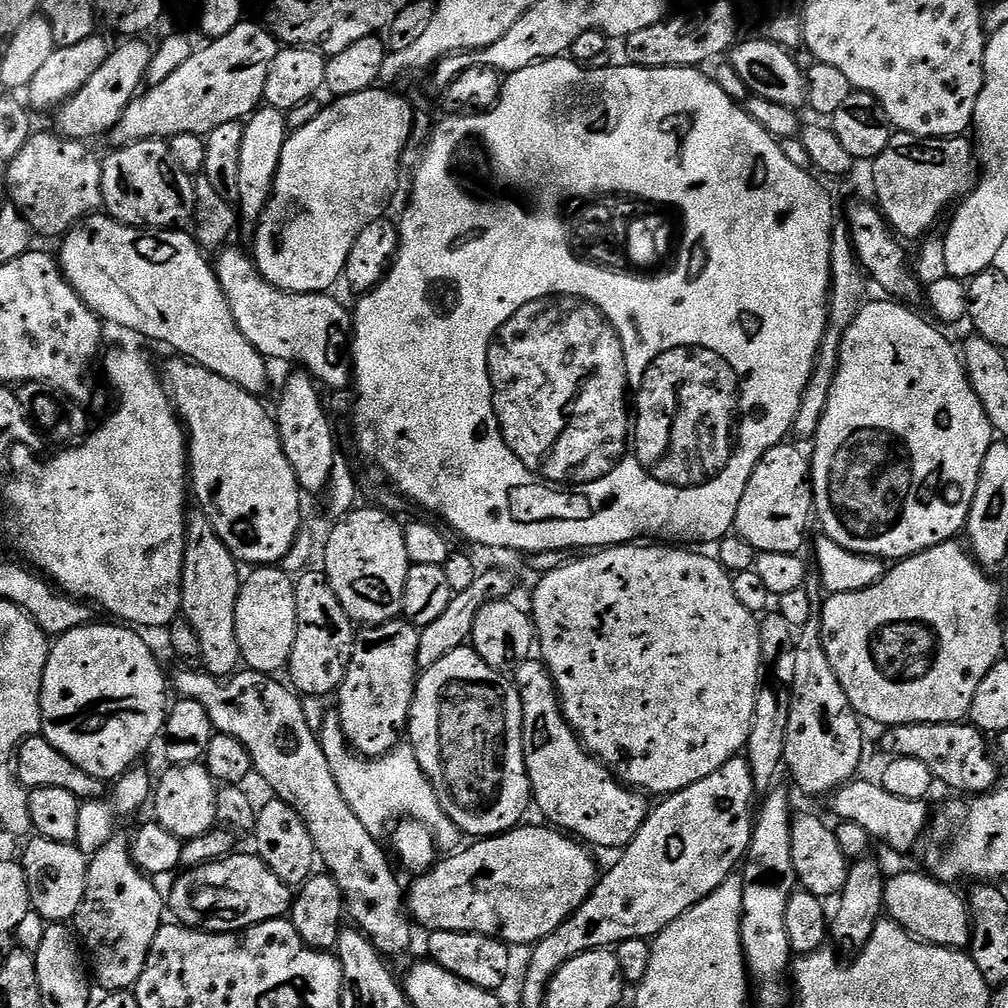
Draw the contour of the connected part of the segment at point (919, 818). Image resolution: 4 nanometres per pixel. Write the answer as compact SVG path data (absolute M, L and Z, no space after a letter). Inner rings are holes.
M853 778L842 787L831 793L832 812L837 821L849 820L862 830L866 830L873 841L889 844L896 852L908 852L912 847L917 847L918 841L923 837L925 828L930 819L930 807L927 799L911 800L910 798L898 798L898 794L890 794L884 785L872 780L860 780Z

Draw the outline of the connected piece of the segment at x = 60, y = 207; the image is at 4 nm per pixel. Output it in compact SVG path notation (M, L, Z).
M52 130L37 131L22 146L18 158L7 161L7 199L24 215L37 237L63 237L79 220L93 215L103 205L102 160L88 147L83 140L70 140Z

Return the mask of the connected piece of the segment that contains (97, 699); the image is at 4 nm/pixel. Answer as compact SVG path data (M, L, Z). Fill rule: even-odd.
M89 622L83 624L81 628L70 630L64 636L55 637L54 643L49 647L48 661L46 662L46 670L42 678L42 690L40 691L40 726L43 736L50 742L50 746L54 746L62 754L66 754L66 758L70 758L70 762L74 762L74 766L82 766L82 770L86 774L90 774L95 780L115 782L129 768L139 765L143 761L140 759L143 758L144 751L155 740L157 743L161 739L170 707L170 699L168 700L170 680L169 677L168 680L164 677L164 672L160 669L160 664L156 661L156 656L152 653L151 646L139 636L139 634L141 635L139 631L133 630L131 627L125 626L120 622L108 622L112 624L96 623Z

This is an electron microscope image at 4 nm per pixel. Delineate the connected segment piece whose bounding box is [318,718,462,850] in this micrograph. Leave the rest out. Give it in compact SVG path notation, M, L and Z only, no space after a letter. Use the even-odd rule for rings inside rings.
M332 718L329 724L324 724L321 728L318 728L318 735L322 750L326 754L326 762L330 762L330 770L334 770L334 778L342 790L342 798L346 798L346 802L350 802L350 810L354 810L354 814L358 814L358 822L362 822L362 826L366 826L366 830L370 830L372 836L379 837L381 835L380 831L388 823L391 825L401 818L411 818L430 829L432 837L436 840L437 849L452 850L461 843L461 841L459 842L459 840L462 840L460 829L442 810L442 806L438 802L438 794L432 783L426 778L422 766L418 766L418 758L410 746L397 746L391 752L387 752L385 756L361 758L346 743L342 726L339 719L336 718Z

